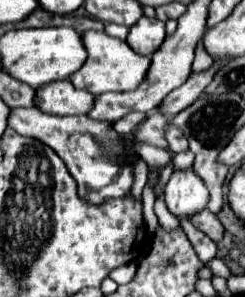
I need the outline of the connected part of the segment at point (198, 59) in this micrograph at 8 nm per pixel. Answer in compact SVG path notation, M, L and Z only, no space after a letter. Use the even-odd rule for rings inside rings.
M199 44L197 50L195 50L195 62L193 62L191 67L192 72L205 72L211 66L213 66L213 60L205 54L203 44Z

